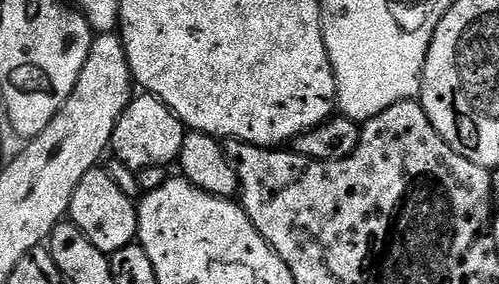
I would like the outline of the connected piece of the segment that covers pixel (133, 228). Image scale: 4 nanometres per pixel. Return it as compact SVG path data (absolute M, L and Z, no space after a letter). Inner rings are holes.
M102 166L94 167L73 189L73 201L69 212L69 222L77 225L101 253L108 257L117 253L117 249L125 249L130 243L136 242L139 234L139 212L136 200L125 197L121 193L121 185L113 181L113 177Z

